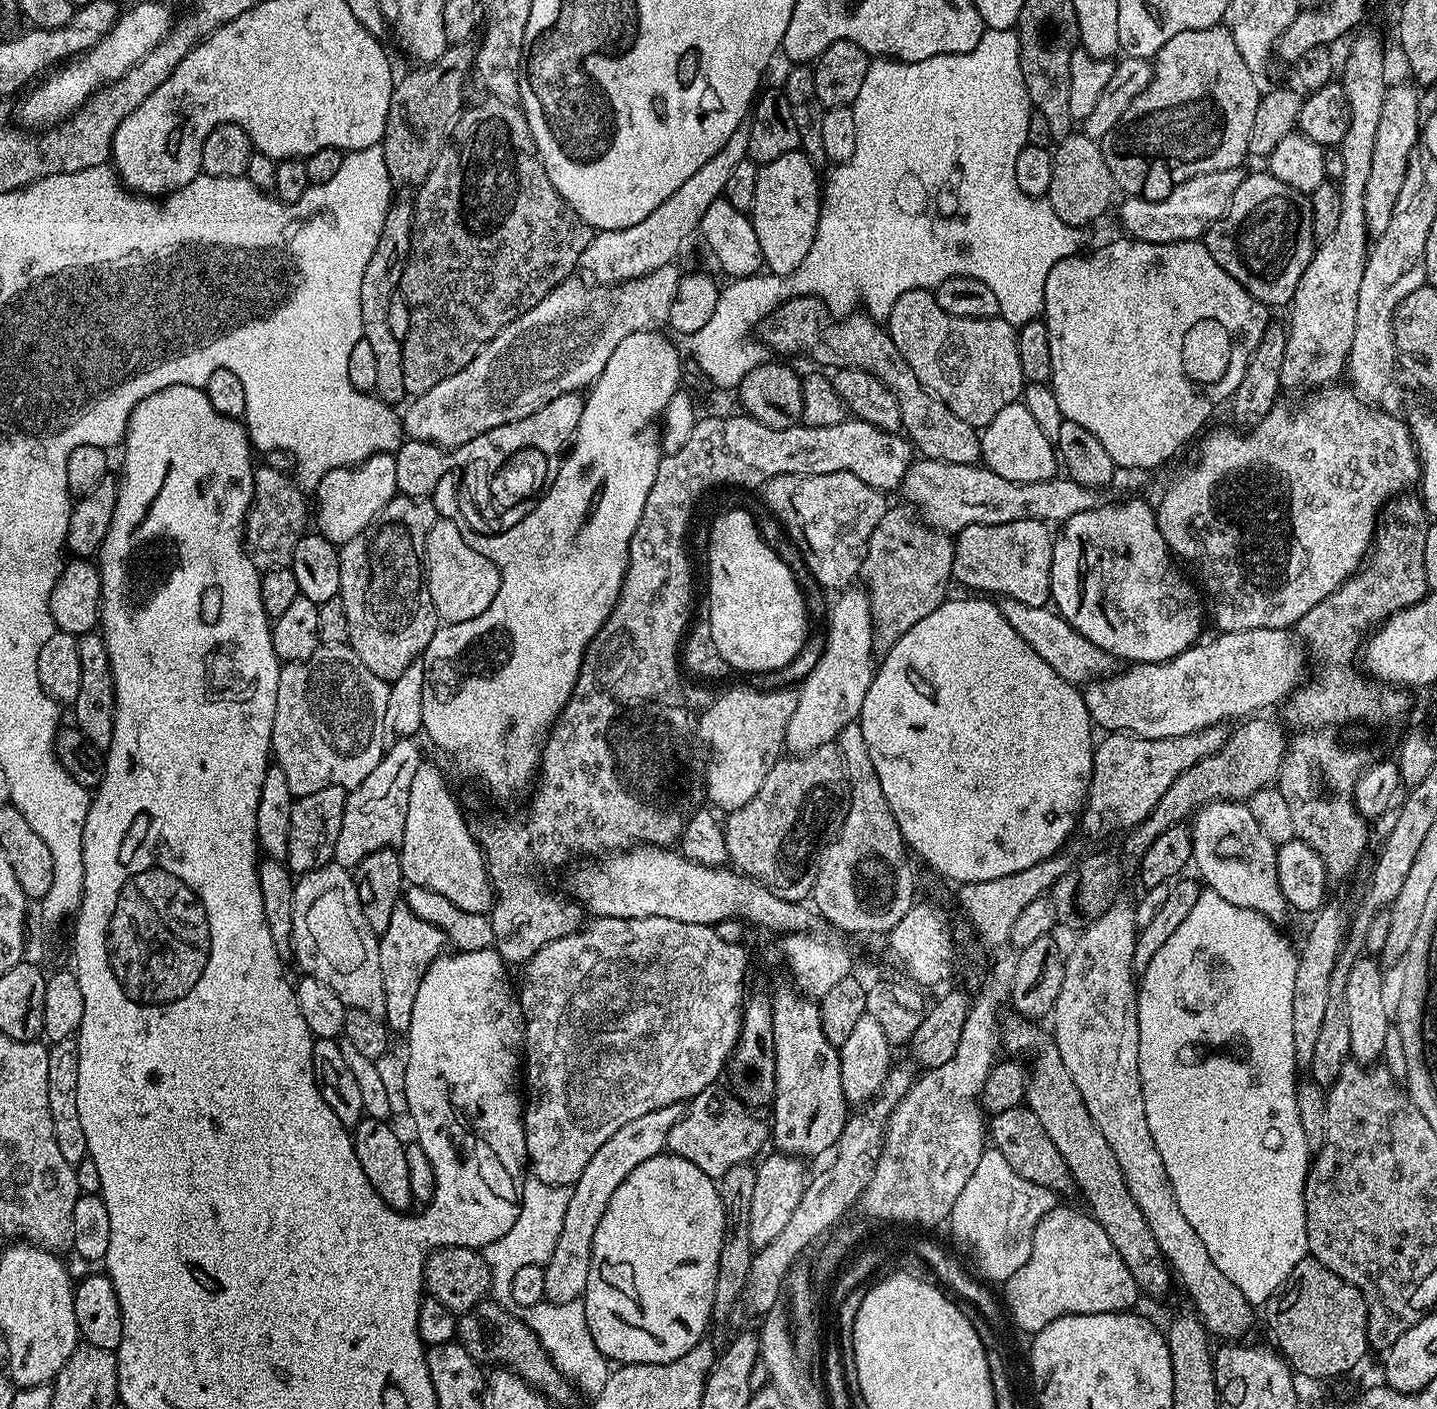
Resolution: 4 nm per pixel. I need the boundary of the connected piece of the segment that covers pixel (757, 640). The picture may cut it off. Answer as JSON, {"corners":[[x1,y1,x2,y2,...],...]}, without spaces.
{"corners":[[728,508,721,516,712,520,712,529,708,532,708,612,706,619,710,622,710,634,714,646,718,646,718,654,726,658,729,669,740,672,776,672,784,668,804,648,804,639,808,636,808,612,804,609,804,596,800,593,800,584,792,573,792,568,764,541,762,533,756,529,756,520,744,508]]}

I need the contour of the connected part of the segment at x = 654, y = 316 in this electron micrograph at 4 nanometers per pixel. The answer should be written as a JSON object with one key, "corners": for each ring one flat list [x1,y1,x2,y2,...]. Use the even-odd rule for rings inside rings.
{"corners":[[675,263,661,266,645,276,624,283,597,283,577,278,563,280,556,288,530,310,521,312,483,348,479,354,458,374,438,382,426,394,415,397,405,412,402,412,404,434,407,439,430,442,445,450,460,448,471,440,487,437,490,430,506,426,518,418,542,410,546,402,554,402,567,392,580,392,599,380,610,354,618,347,618,342,635,332,654,332,663,329,668,322,670,306,678,290,682,275]]}

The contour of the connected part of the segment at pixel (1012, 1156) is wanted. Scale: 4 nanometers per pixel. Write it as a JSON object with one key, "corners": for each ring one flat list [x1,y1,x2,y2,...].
{"corners":[[1027,1106,995,1113,990,1120,990,1140,996,1143,993,1144,995,1151,1000,1152,1022,1178,1057,1194,1073,1191,1072,1175,1062,1154,1058,1154,1058,1146,1050,1142,1050,1134,1046,1134,1042,1122,1038,1122,1038,1114,1031,1112]]}

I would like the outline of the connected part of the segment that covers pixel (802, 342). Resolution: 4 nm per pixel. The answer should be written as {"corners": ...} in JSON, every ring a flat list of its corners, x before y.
{"corners":[[793,296,773,310,760,325,758,336,769,349,796,356,801,352,828,370,857,368,878,378,898,398,902,410,900,427,913,449,925,460,941,460,947,464,980,464,980,438,977,429,962,422,950,406,936,399,918,382,918,374,910,370,910,362,898,354,898,346,890,338,887,327,863,311,857,310,834,322,827,308,815,296]]}

